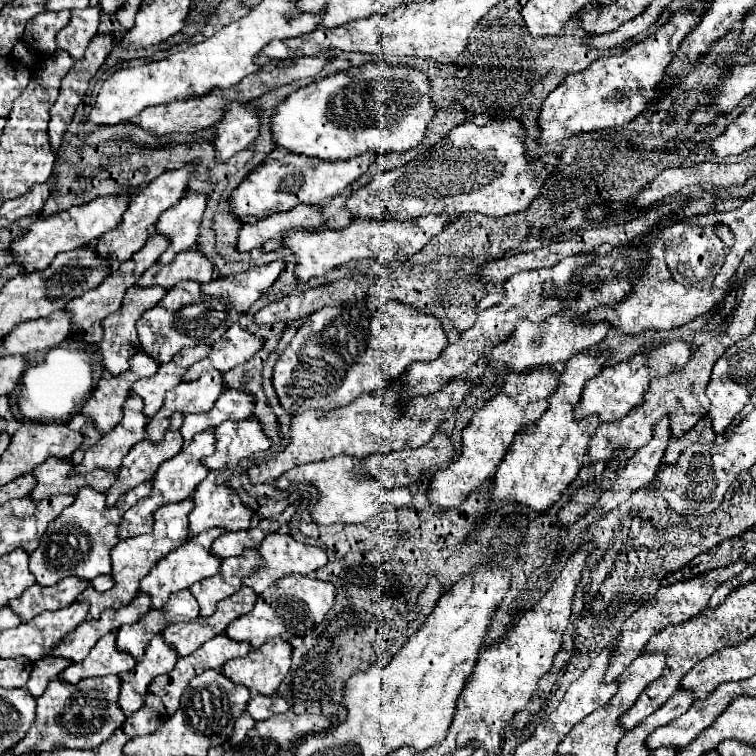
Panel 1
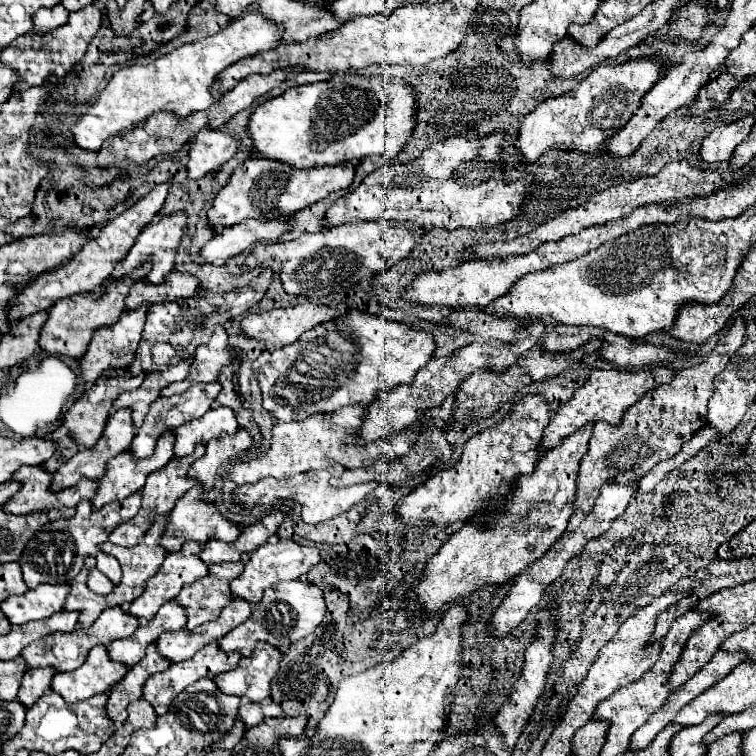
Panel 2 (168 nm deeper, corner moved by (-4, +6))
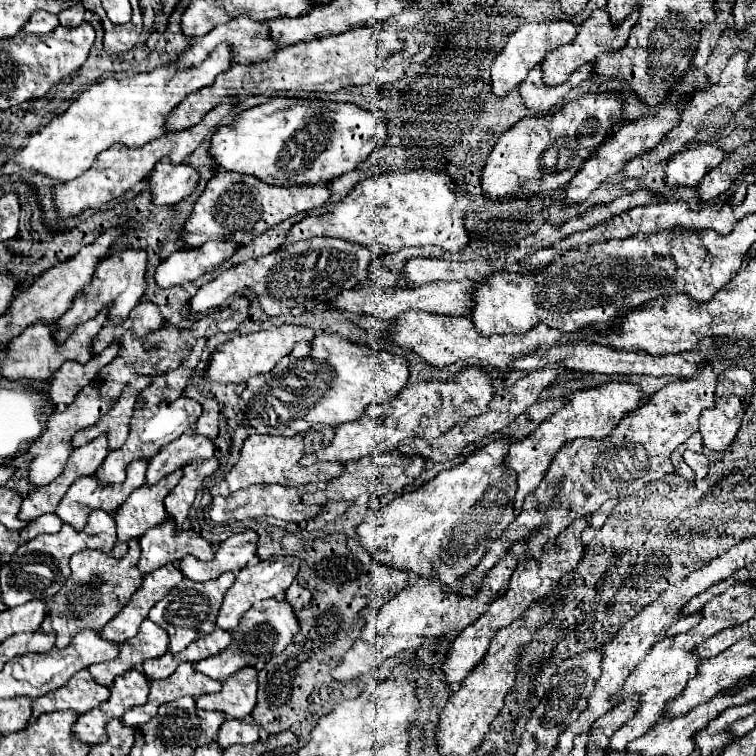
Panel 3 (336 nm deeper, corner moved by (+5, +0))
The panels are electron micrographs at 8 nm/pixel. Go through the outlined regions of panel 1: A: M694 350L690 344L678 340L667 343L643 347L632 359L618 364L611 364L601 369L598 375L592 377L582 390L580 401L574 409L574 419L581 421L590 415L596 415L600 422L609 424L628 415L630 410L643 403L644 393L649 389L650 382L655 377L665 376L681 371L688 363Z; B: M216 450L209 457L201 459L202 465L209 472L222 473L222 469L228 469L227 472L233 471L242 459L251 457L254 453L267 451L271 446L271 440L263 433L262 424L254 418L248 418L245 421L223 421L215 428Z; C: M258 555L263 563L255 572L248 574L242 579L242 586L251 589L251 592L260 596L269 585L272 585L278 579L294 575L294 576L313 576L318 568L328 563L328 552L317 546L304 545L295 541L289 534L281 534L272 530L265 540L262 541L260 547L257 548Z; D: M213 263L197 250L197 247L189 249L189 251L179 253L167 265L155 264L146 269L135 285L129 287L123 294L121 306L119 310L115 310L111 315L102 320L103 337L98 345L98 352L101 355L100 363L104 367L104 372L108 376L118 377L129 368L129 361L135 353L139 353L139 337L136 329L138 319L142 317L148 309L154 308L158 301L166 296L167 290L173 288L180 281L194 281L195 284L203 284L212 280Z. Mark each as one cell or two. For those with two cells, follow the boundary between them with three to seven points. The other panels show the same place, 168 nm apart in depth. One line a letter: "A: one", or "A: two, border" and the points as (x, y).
A: one
B: one
C: one
D: two, border (135, 285), (139, 287), (158, 286), (166, 290)

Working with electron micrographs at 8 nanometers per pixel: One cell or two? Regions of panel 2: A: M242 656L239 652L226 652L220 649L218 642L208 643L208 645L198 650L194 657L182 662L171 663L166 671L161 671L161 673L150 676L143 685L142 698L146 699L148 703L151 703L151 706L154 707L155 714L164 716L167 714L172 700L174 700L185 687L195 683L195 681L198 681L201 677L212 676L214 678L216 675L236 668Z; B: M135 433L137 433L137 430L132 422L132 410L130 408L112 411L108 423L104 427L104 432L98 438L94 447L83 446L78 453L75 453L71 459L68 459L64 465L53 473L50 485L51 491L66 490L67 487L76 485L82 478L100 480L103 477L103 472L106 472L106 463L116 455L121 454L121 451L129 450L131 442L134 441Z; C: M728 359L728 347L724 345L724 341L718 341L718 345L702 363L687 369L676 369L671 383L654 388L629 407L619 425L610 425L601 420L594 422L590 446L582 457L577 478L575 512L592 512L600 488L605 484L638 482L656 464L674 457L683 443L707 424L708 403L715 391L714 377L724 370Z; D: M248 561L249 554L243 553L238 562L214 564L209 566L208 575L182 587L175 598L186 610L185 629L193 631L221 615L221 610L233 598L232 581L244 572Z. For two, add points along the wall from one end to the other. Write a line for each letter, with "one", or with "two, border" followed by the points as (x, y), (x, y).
A: one
B: one
C: one
D: one

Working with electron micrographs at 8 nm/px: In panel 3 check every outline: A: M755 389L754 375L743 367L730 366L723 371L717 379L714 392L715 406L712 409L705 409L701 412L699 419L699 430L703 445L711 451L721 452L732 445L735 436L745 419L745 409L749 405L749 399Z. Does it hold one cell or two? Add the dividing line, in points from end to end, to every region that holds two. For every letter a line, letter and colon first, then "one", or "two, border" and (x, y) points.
A: one

